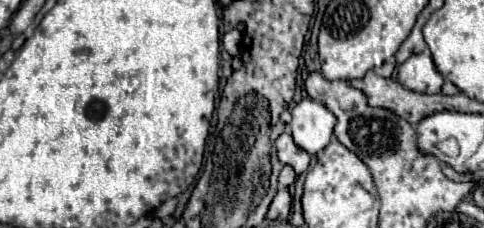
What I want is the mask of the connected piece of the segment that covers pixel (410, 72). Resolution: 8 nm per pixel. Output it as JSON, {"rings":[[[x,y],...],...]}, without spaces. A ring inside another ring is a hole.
{"rings":[[[428,53],[412,55],[402,65],[398,65],[398,81],[404,85],[404,89],[416,93],[440,93],[440,87],[444,83]]]}

